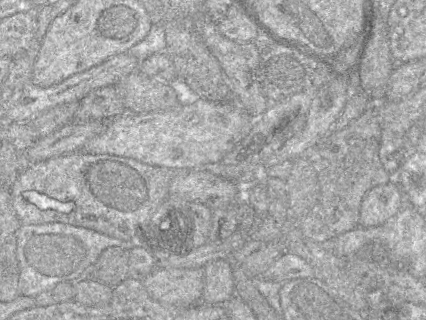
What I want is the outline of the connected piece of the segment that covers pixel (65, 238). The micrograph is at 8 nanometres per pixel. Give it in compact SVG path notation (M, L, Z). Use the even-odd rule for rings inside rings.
M60 222L20 224L16 240L20 295L36 297L58 283L79 281L79 276L94 265L102 252L114 246L130 252L136 243L126 242L89 228Z

